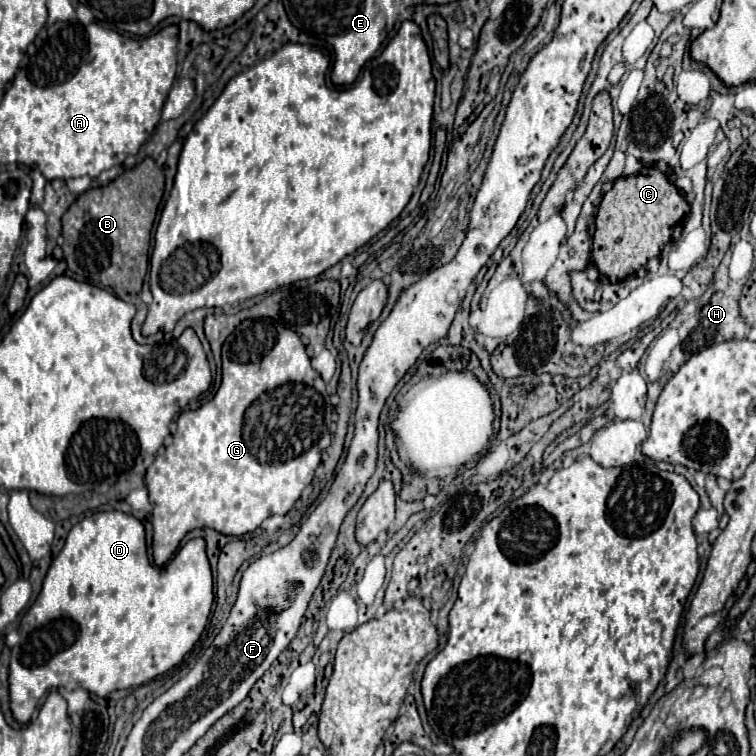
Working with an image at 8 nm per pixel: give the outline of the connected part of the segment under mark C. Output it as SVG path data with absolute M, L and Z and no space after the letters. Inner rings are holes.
M646 168L634 176L626 176L626 178L618 178L614 182L614 186L602 196L602 202L598 206L598 214L596 214L596 232L594 232L594 240L592 240L592 260L594 266L598 268L598 272L608 278L610 282L618 282L624 280L626 276L634 274L638 268L646 266L646 262L650 258L660 256L662 248L670 242L674 226L690 212L690 206L686 202L686 198L680 194L680 190L670 184L670 180L656 168Z

